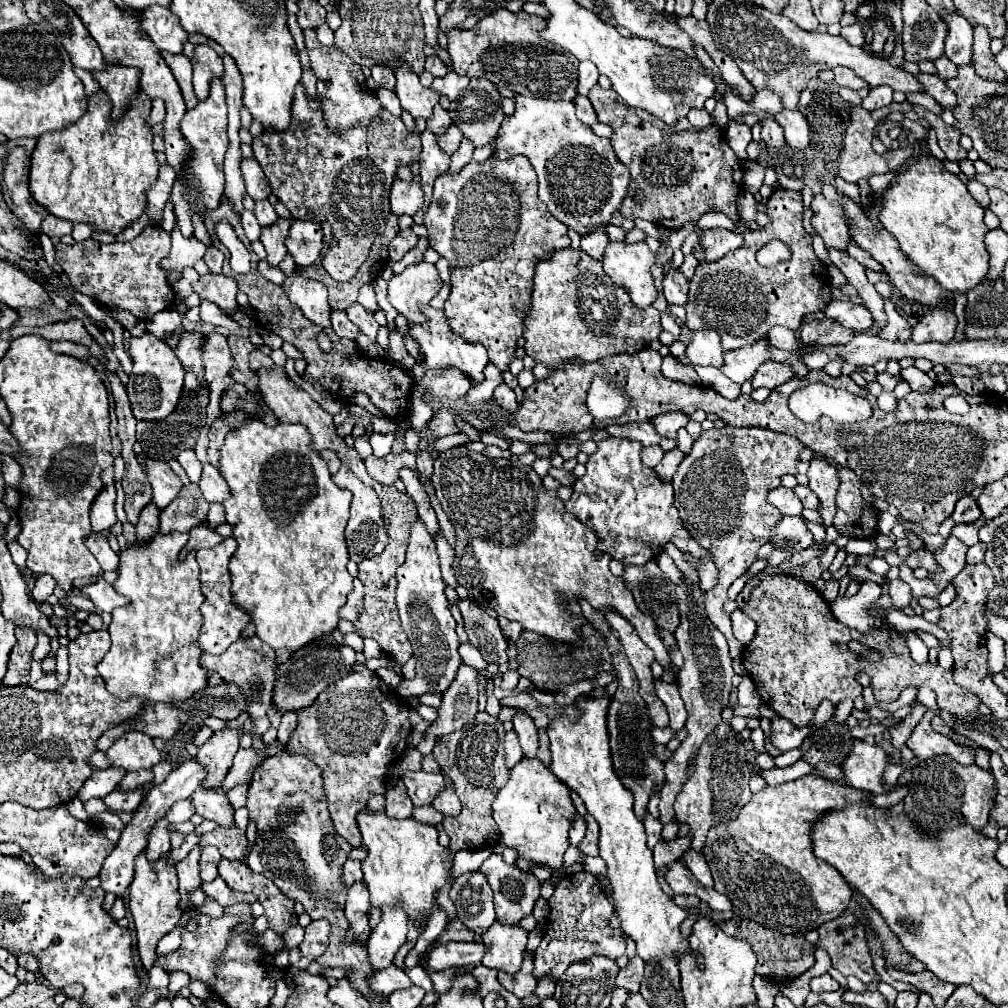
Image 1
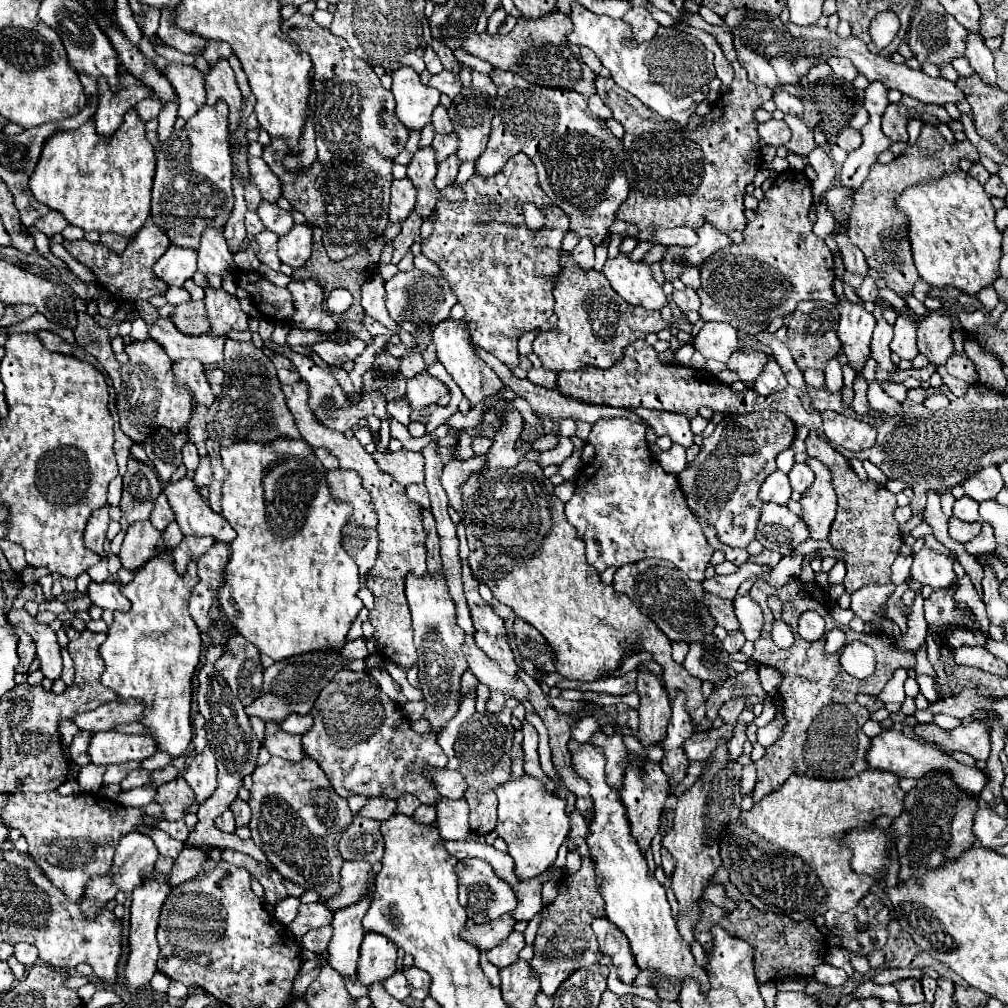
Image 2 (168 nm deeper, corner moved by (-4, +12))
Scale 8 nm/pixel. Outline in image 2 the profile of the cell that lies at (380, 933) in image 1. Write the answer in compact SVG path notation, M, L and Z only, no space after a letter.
M367 931L361 943L361 957L357 967L357 979L363 985L383 981L397 971L397 947L381 933Z

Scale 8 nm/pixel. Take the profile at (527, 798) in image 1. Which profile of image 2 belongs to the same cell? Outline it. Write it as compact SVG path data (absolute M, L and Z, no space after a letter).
M521 775L495 789L499 799L497 833L507 841L507 851L515 859L515 875L519 879L533 879L541 875L555 859L563 839L569 835L569 815L565 813L565 799L551 795L533 775Z

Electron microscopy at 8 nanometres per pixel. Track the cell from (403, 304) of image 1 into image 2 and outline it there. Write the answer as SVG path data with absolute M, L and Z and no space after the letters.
M413 269L413 271L399 271L393 279L385 283L387 291L387 311L389 315L409 333L413 335L423 335L429 333L429 327L447 319L451 307L457 303L453 297L449 283L437 283L435 277L431 277L425 271Z

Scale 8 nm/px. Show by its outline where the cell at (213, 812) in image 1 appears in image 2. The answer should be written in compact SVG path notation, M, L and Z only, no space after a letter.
M239 797L235 799L235 803L231 803L229 805L229 809L233 811L233 815L235 815L235 821L237 821L237 827L241 827L241 825L247 825L249 823L249 819L251 819L251 809L249 809L249 805L245 803L245 801L241 801Z

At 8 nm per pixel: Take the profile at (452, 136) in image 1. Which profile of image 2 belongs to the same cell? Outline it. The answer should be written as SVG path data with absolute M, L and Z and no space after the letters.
M435 133L435 139L433 139L431 145L435 147L437 159L439 159L439 161L445 161L451 153L457 151L459 137L457 137L457 133L449 133L449 135L439 135L439 133Z

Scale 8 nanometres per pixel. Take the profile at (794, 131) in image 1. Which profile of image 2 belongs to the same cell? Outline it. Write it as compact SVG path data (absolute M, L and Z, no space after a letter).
M817 145L809 155L807 155L807 161L809 165L817 171L817 179L811 182L811 190L813 196L813 205L809 214L811 222L814 224L817 220L815 205L823 197L823 193L827 189L831 189L831 183L835 181L835 165L831 161L831 157L823 151L821 145Z

